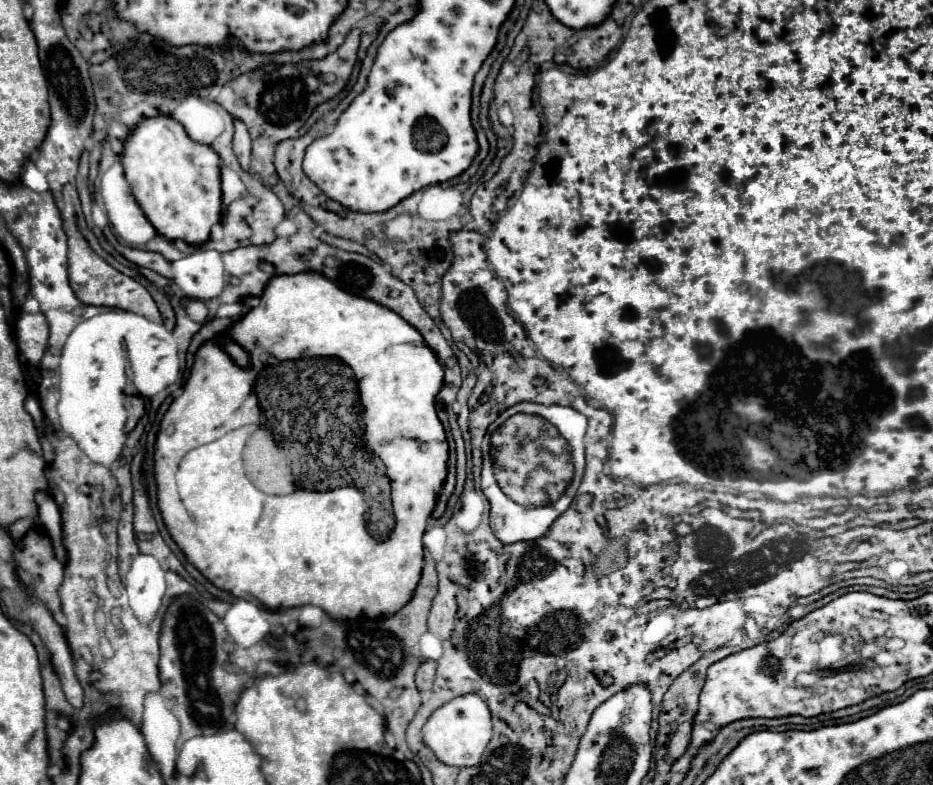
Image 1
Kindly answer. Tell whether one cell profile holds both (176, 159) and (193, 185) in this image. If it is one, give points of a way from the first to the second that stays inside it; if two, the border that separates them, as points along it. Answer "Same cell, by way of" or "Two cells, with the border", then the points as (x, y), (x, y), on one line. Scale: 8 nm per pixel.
Same cell, by way of (184, 176)

